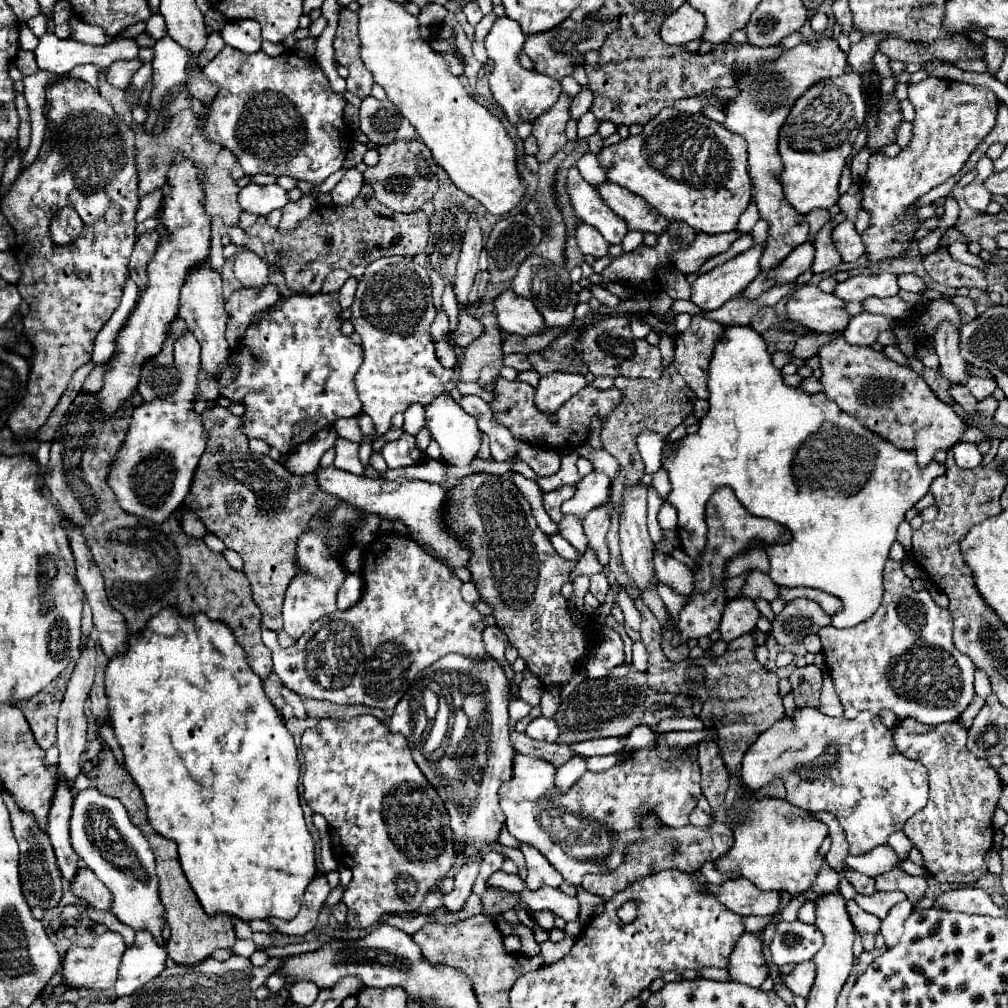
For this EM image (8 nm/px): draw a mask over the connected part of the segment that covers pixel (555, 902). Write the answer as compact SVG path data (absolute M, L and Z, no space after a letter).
M540 888L540 890L528 890L516 894L522 904L526 904L530 910L552 910L556 916L564 918L566 922L576 920L578 916L578 900L566 896L560 888Z

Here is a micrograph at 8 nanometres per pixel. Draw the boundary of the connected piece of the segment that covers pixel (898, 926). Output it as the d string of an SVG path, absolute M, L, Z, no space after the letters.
M904 900L900 904L896 904L888 916L882 920L880 926L880 934L886 938L886 948L892 948L894 944L898 944L902 932L904 932L904 920L910 916L912 912L912 902Z

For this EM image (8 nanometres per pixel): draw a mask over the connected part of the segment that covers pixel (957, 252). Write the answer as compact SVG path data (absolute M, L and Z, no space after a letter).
M956 240L956 242L952 242L950 246L948 246L948 252L952 254L952 258L956 258L956 260L960 260L960 262L966 262L966 264L972 264L972 266L976 266L976 268L980 268L982 272L986 272L988 270L988 262L984 262L980 256L974 256L974 254L970 254L968 252L968 248L966 248L966 244L962 242L962 240Z

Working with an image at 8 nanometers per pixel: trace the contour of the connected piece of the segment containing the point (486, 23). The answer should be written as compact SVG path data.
M490 12L490 14L486 14L486 16L476 24L476 32L474 32L474 40L476 40L476 42L484 42L484 38L486 38L486 34L488 34L488 30L492 28L494 20L496 20L496 14Z

